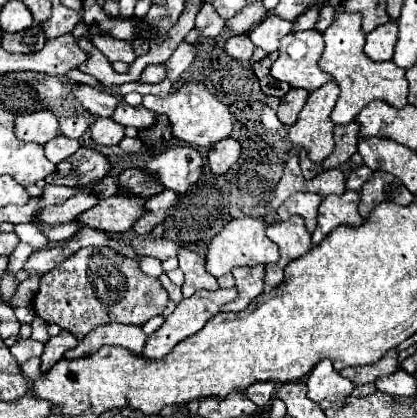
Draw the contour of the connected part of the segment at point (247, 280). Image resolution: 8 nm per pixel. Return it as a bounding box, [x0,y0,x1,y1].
[222,265,264,313]

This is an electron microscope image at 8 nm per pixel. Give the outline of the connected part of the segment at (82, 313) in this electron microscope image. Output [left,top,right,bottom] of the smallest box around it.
[34,247,168,339]

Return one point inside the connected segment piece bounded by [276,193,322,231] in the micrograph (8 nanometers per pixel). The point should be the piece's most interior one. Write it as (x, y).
(306, 204)

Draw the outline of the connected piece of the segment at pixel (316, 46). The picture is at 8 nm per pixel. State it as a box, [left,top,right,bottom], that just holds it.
[270,29,332,91]

